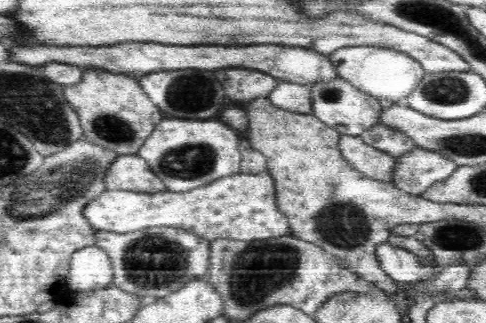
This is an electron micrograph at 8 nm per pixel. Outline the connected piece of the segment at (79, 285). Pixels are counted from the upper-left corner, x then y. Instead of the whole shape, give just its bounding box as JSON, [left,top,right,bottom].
[66,245,113,293]

